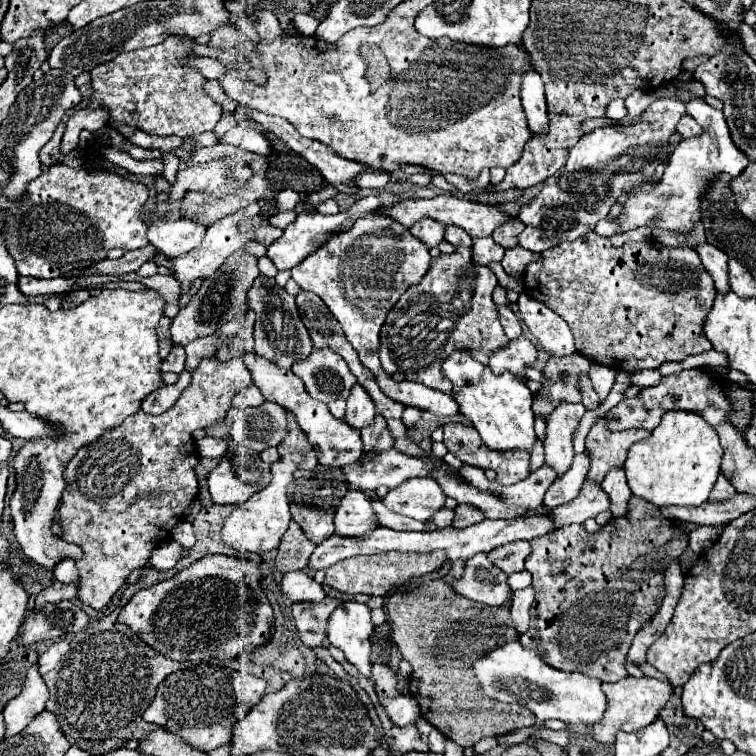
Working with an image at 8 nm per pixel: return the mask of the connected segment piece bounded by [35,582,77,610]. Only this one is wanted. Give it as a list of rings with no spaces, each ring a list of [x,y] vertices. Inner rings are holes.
[[[53,582],[45,592],[41,592],[35,598],[35,610],[43,610],[47,604],[59,604],[61,600],[75,600],[77,598],[77,588],[67,586],[61,582]]]

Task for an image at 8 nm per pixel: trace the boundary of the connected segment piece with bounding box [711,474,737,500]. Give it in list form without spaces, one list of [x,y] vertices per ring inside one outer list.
[[[719,474],[719,480],[713,486],[711,498],[719,500],[719,498],[731,498],[731,494],[735,494],[737,490],[731,486],[731,482],[727,482],[727,478],[723,478],[723,474]]]

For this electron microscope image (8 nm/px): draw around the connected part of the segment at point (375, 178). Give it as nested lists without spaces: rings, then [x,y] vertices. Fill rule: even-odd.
[[[363,174],[363,176],[357,178],[357,184],[361,188],[377,188],[377,190],[383,190],[387,182],[389,182],[389,176],[387,174]]]

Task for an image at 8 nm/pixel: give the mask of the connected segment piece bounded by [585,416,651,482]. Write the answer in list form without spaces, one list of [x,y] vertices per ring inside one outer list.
[[[599,418],[587,438],[585,438],[585,448],[587,448],[587,454],[589,454],[589,460],[591,460],[591,470],[589,470],[589,476],[587,480],[597,480],[597,482],[603,482],[605,474],[611,470],[611,468],[617,468],[617,466],[623,466],[625,458],[627,458],[627,452],[631,448],[631,444],[643,440],[643,438],[649,438],[651,432],[647,430],[619,430],[619,432],[611,432],[607,428],[607,418]]]

